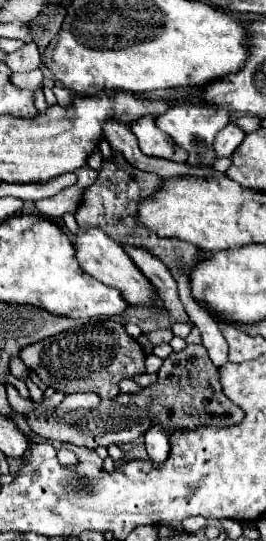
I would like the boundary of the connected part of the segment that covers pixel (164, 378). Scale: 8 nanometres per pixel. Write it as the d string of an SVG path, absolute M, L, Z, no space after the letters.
M188 345L180 353L170 353L160 367L158 381L150 387L144 387L136 397L120 393L114 399L100 401L98 407L88 411L74 409L62 417L56 417L56 413L24 413L24 417L32 431L44 439L96 449L100 445L108 447L112 443L132 443L152 425L152 417L168 433L172 433L176 429L196 429L202 425L228 427L240 423L244 413L222 393L218 369L212 365L204 345Z

